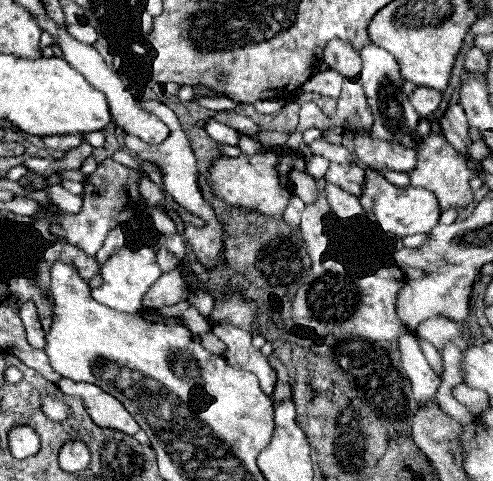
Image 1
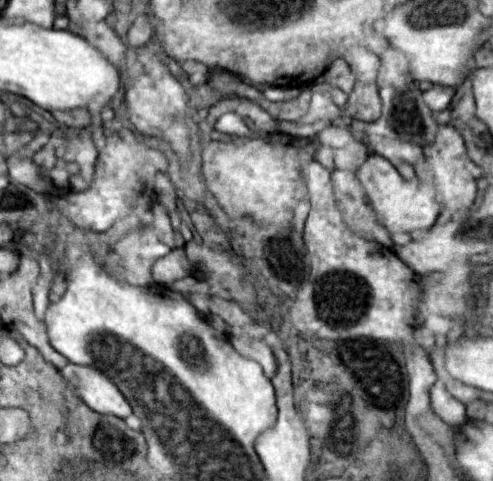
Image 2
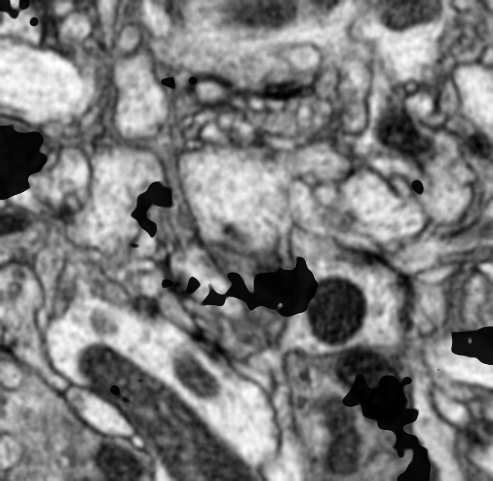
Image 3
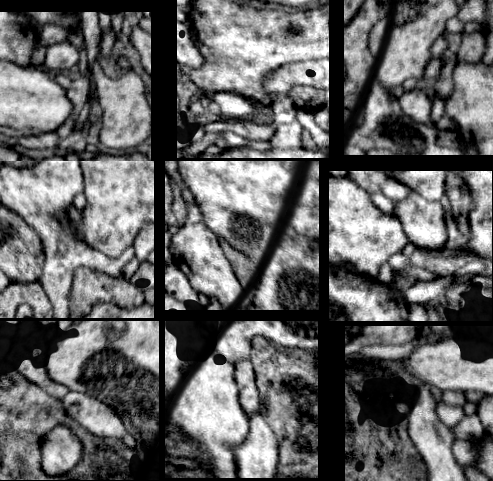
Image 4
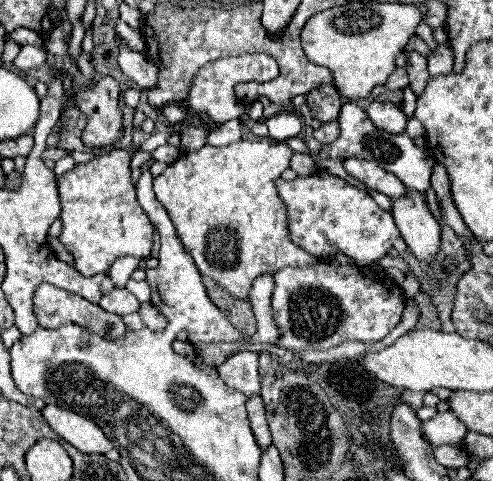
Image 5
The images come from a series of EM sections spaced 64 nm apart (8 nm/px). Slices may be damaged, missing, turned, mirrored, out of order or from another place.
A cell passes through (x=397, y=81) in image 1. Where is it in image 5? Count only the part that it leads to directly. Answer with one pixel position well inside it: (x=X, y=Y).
(x=359, y=138)

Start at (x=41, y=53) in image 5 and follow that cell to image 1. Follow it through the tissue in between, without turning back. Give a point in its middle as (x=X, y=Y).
(x=87, y=34)

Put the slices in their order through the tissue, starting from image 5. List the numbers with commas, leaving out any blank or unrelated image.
5, 4, 3, 2, 1

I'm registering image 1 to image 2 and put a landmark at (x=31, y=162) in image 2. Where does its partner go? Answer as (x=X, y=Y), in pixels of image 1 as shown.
(x=16, y=185)

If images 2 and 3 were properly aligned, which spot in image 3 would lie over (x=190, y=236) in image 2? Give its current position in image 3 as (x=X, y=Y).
(x=174, y=250)

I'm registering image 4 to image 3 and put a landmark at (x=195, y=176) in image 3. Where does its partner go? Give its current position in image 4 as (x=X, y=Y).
(x=197, y=167)

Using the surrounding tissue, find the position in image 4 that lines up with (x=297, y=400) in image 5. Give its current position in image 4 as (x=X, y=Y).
(x=289, y=386)

